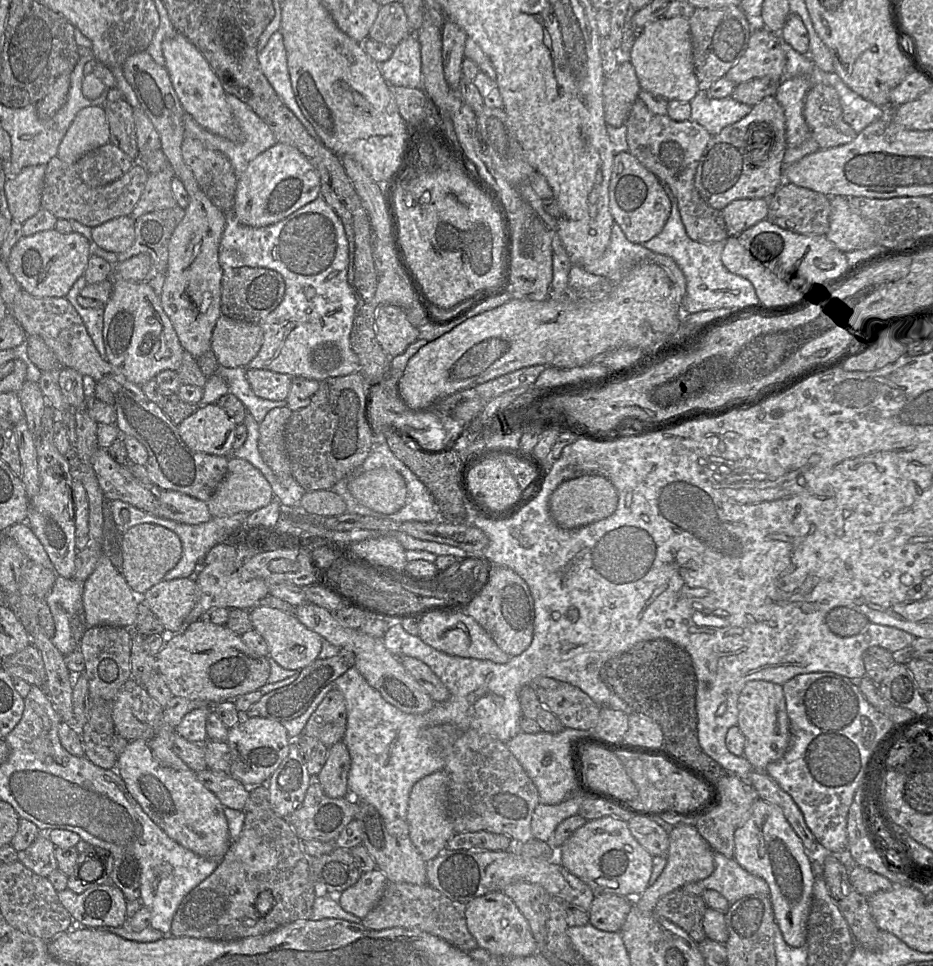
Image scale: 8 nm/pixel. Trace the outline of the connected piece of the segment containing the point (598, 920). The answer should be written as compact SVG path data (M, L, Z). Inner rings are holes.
M615 894L596 895L588 911L589 923L601 931L620 931L630 912L633 899Z

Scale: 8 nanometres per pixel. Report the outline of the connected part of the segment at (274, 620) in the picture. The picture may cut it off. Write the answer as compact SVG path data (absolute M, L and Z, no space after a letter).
M255 606L249 610L253 629L266 641L269 656L286 670L302 670L314 662L321 651L323 638L309 630L294 615L279 609Z

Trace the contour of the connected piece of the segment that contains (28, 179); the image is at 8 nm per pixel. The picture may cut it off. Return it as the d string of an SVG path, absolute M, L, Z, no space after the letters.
M46 165L28 166L5 183L5 195L13 221L23 224L41 209Z

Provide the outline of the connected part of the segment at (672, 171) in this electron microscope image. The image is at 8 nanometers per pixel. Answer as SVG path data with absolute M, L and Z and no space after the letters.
M640 98L634 103L626 125L628 151L671 189L688 237L699 243L724 242L728 234L722 212L709 206L694 186L697 166L712 135L691 119L677 122L669 115L652 113Z

